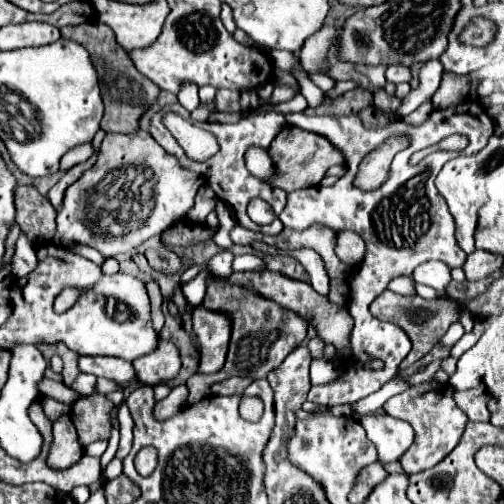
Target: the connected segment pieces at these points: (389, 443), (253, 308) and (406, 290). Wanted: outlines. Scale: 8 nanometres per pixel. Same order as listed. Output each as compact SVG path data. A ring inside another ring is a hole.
M388 414L364 416L360 420L370 442L378 450L378 462L394 462L410 448L414 440L414 430L408 422L392 418Z
M210 274L206 278L206 296L202 300L202 306L208 310L218 310L218 312L228 312L232 314L232 338L230 338L230 350L226 356L226 366L210 376L192 376L188 380L190 396L188 402L202 400L206 394L210 394L210 386L214 382L222 382L230 376L248 376L252 380L266 378L270 370L280 366L284 358L300 346L300 342L306 338L308 330L308 320L298 316L296 312L282 308L280 304L262 298L256 294L252 288L240 288L238 284L228 284L228 280L222 280L220 276ZM226 296L232 298L226 298Z
M406 276L394 278L394 280L388 284L388 290L396 292L396 294L414 294L414 284L412 284L412 278L406 278Z

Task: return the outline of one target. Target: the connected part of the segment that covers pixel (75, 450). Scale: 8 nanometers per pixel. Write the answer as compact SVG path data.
M68 416L58 418L52 426L52 432L54 432L54 440L50 444L46 464L54 470L64 470L64 468L74 466L82 456L82 446L78 444L76 430L70 418Z

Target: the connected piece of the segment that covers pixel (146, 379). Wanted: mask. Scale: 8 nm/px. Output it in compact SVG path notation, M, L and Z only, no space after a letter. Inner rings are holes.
M160 338L156 350L144 358L136 358L136 362L132 362L136 378L144 384L156 386L160 382L166 382L170 378L174 378L180 370L180 352L178 348Z

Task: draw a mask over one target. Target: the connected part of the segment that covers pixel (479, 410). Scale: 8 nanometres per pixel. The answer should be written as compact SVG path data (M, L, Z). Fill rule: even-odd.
M486 386L456 392L456 404L462 408L462 412L470 420L478 420L478 422L490 420L490 412L488 412L488 406L486 406L488 400L490 400L490 394L488 394Z

